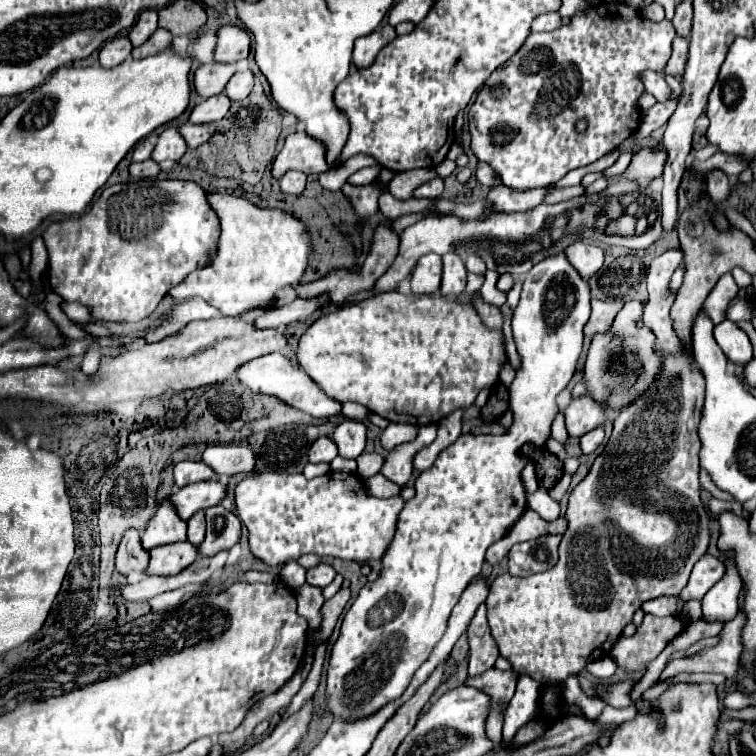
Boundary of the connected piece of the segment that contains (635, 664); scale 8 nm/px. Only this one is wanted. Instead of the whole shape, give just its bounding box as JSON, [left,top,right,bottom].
[610,615,684,671]

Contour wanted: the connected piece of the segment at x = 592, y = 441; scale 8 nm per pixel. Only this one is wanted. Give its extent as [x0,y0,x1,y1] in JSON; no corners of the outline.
[580,427,604,453]

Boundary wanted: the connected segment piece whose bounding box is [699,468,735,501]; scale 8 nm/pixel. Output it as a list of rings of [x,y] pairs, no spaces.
[[[700,468],[699,479],[702,488],[708,490],[715,498],[726,501],[735,501],[729,493],[718,489],[718,487],[716,487],[713,481],[710,479],[708,473],[706,473],[706,471],[704,471],[702,468]]]

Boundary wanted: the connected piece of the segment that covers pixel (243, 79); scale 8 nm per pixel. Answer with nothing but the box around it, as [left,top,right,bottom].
[224,69,254,101]

